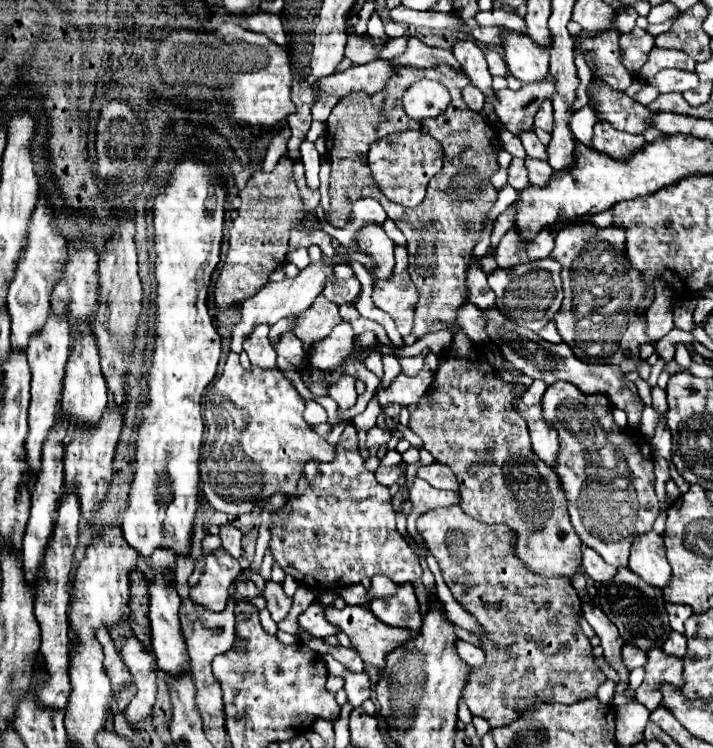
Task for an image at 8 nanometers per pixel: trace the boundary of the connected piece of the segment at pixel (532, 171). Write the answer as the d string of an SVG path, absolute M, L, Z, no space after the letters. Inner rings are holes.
M525 157L525 167L529 171L529 181L533 185L547 185L551 179L551 165L547 165L547 161L535 161L533 157Z

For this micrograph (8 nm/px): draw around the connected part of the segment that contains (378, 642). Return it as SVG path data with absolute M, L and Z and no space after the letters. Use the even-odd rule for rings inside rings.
M347 605L343 611L339 611L335 607L329 607L327 609L327 619L331 623L339 625L343 629L343 633L349 635L349 639L353 643L353 649L361 653L365 665L373 665L377 669L383 669L387 653L391 653L395 647L403 645L405 641L409 641L411 637L417 635L417 633L411 633L409 629L395 629L391 625L383 625L383 621L379 621L367 607L351 607L351 605Z

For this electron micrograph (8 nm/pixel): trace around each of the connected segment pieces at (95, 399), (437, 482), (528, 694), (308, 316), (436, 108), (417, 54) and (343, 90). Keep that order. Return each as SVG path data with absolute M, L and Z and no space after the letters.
M79 325L79 333L75 333L75 341L69 351L69 361L65 367L63 377L63 411L71 415L71 421L85 421L89 427L95 427L101 419L101 413L107 407L107 383L99 367L99 353L97 353L97 341L87 329L87 325Z
M433 463L433 465L421 467L421 469L417 471L417 477L419 477L419 479L425 479L429 485L433 485L433 487L437 487L437 489L457 491L457 479L455 479L453 471L451 471L447 465Z
M461 507L423 513L417 519L417 531L431 555L437 559L453 597L483 627L479 641L485 653L485 663L469 669L469 677L463 687L463 701L473 715L483 717L491 727L503 727L517 721L537 703L577 703L595 697L595 691L605 681L605 675L595 665L591 643L577 623L575 615L581 609L579 595L567 579L543 579L529 573L515 557L515 537L505 529L505 525L479 523L463 513Z
M319 295L315 303L297 317L297 327L293 333L303 341L305 353L309 353L313 343L325 339L339 323L341 323L339 307L325 299L323 295Z
M429 79L413 83L403 95L403 109L415 121L439 117L449 107L449 103L451 103L449 91L445 91L443 85Z
M409 36L405 52L399 57L391 59L390 63L395 67L407 65L428 69L434 65L441 64L441 61L445 61L451 67L455 67L457 71L461 71L461 67L457 65L457 59L453 57L451 51L429 47L417 36Z
M375 59L371 63L357 65L343 73L333 73L329 77L323 77L321 81L317 81L315 89L319 97L325 97L329 93L335 93L337 97L347 97L349 93L355 91L365 91L367 95L373 95L385 87L393 71L395 69L389 65L389 61Z

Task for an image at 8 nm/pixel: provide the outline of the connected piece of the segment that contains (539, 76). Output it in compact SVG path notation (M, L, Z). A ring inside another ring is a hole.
M515 31L505 35L505 61L509 65L509 73L525 83L543 81L549 71L547 49L535 45L527 35L521 37Z

